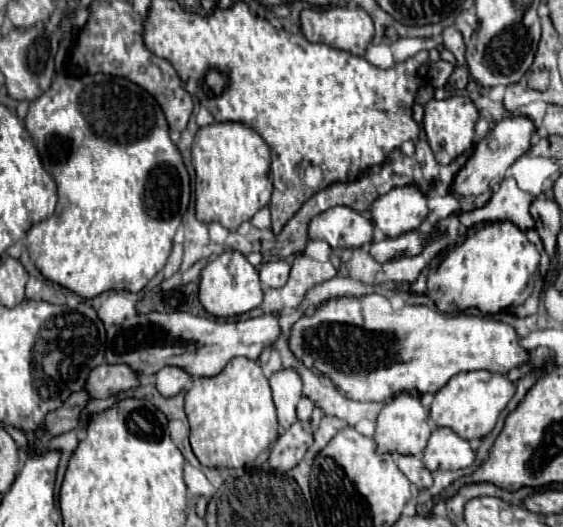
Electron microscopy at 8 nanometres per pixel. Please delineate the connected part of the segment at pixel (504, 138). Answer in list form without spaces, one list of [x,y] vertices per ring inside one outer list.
[[[507,117],[495,123],[491,133],[477,143],[473,157],[469,157],[469,161],[461,167],[461,173],[457,173],[457,177],[453,179],[453,185],[449,187],[449,193],[459,203],[459,211],[479,209],[489,201],[489,197],[493,195],[493,187],[499,181],[503,181],[509,165],[529,149],[533,131],[535,131],[535,125],[527,117]]]

